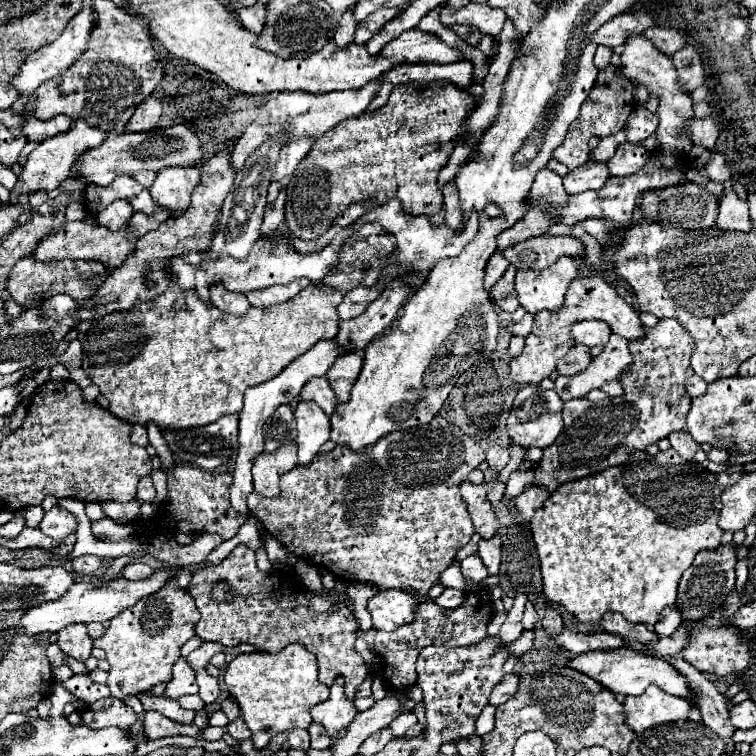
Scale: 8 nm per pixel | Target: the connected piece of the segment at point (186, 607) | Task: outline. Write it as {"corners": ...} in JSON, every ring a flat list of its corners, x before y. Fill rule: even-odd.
{"corners":[[170,580,156,594,142,598,134,606,114,616,104,636,94,640,94,646,106,652,106,660,110,664,108,688,112,696,136,696,145,711,157,711,176,722,190,724,196,716,194,710,182,710,177,700,168,700,163,695,150,696,147,692,154,684,168,682,172,678,172,666,180,658,182,644,196,636,198,618,200,614,194,604,194,598,186,590,182,590,174,580]]}

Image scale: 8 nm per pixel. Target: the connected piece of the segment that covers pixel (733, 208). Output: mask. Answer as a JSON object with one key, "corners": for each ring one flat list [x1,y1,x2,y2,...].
{"corners":[[724,182,724,200,720,200,716,228,740,232,748,232,752,228,752,222,748,218,748,202,740,200,734,194,730,182]]}

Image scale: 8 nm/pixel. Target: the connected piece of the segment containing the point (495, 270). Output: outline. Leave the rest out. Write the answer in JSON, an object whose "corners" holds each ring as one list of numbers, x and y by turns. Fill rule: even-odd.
{"corners":[[496,252,496,254,488,260,486,272,484,272,484,286,486,286,486,290,490,290,490,288,496,284,496,280,506,272,508,264,510,264,510,262,504,260,504,256,502,256,500,252]]}

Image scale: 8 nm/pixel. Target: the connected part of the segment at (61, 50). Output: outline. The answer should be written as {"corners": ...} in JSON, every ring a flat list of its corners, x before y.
{"corners":[[84,6,66,26,66,30,62,32,62,36,58,40,54,40,52,44,40,48,38,52,34,52,32,56,28,56,28,60,24,60,24,64,20,66,20,72,16,76,12,76,10,80,10,86,14,90,18,90,20,94,26,94,26,92,34,92,44,80,60,74,62,68,68,68,68,64,72,64,72,60,76,60,80,56,80,52,84,50,84,44,88,42,88,36,92,32,96,24,96,12,92,6]]}

